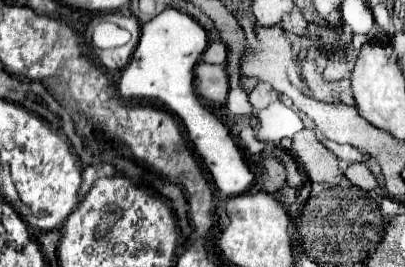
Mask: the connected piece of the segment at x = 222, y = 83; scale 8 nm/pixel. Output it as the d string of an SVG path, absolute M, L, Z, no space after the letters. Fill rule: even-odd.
M198 61L194 67L196 93L212 103L224 103L228 95L228 75L222 65Z

